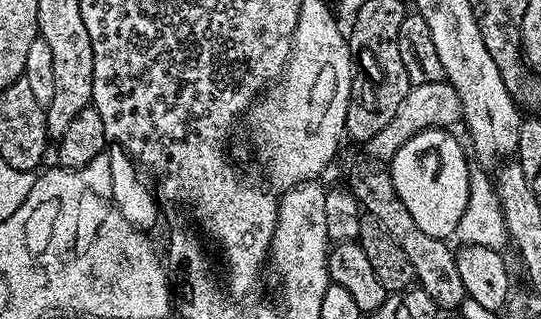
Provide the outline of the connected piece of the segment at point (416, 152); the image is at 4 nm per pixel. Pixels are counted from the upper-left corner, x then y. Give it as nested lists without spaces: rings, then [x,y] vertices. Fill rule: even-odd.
[[[446,128],[423,130],[405,142],[389,160],[392,183],[405,208],[423,232],[441,240],[456,234],[470,196],[471,163],[453,134]]]

